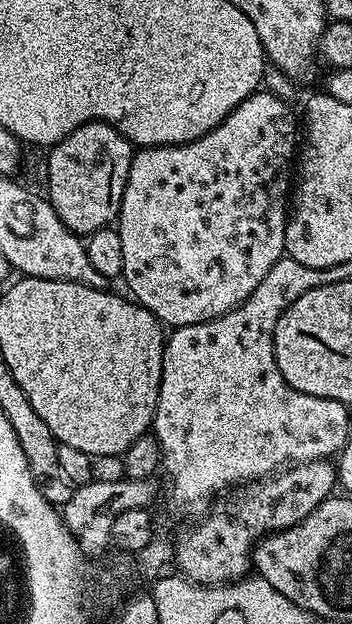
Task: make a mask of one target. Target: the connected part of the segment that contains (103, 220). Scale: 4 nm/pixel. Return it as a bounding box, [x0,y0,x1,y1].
[46,121,134,235]

